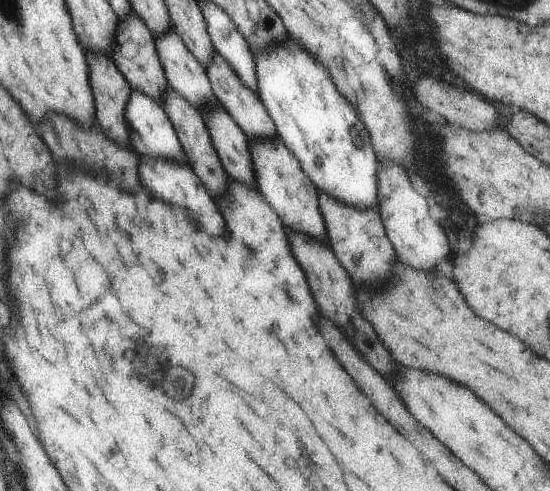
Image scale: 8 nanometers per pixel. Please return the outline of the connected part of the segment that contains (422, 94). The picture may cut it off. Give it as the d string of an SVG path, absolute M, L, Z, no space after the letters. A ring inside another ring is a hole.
M421 76L415 80L413 94L415 94L415 100L419 104L423 104L425 108L431 108L439 116L447 118L451 124L457 124L468 131L484 131L493 127L503 127L504 122L499 120L500 117L497 116L493 105L489 104L487 100L483 100L479 94L447 86L445 82L437 82L437 80L431 80L427 76Z

